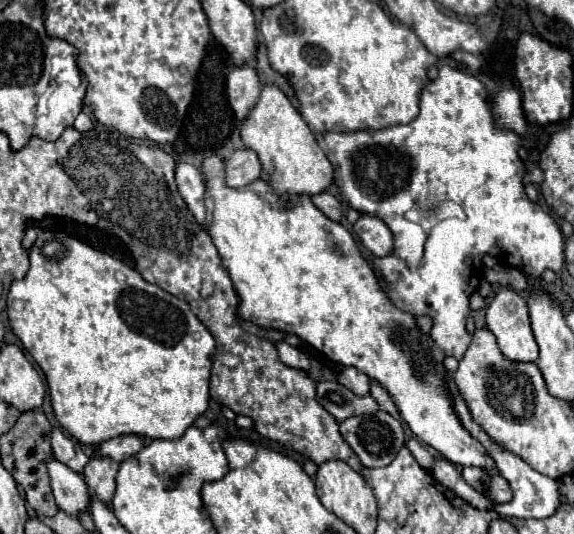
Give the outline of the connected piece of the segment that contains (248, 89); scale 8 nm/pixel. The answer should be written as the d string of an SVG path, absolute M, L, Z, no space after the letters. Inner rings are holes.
M252 65L232 67L226 79L226 97L238 121L244 121L250 115L252 107L260 97L260 91L262 87Z

